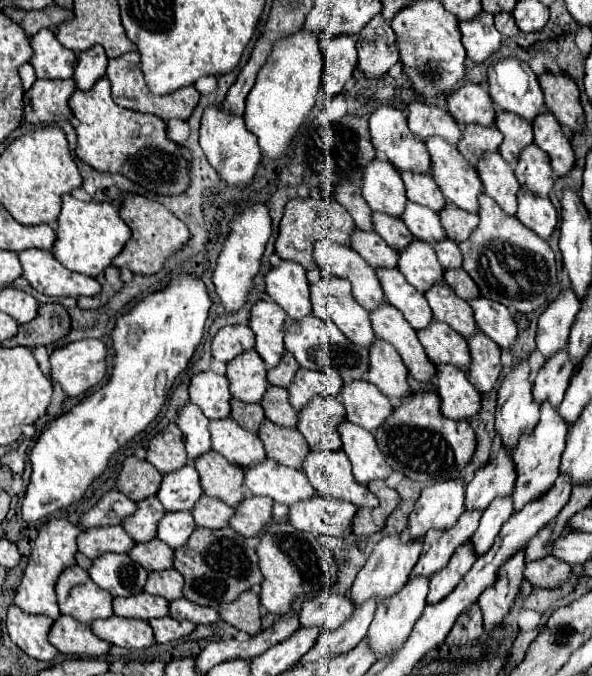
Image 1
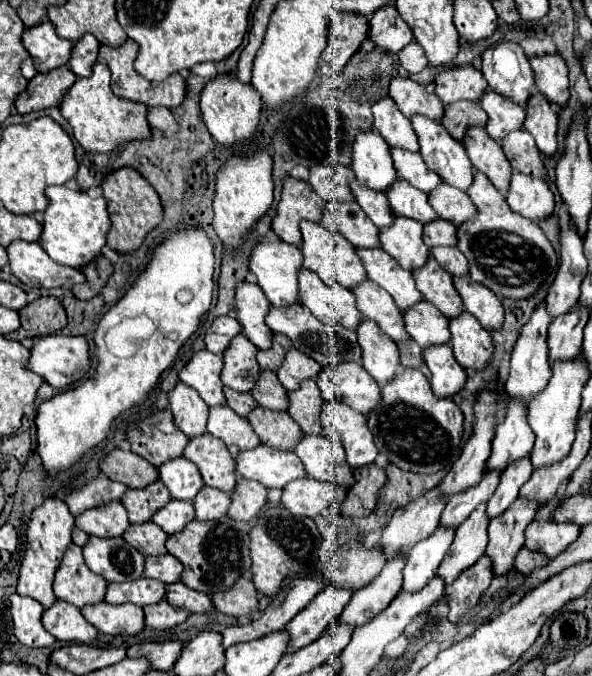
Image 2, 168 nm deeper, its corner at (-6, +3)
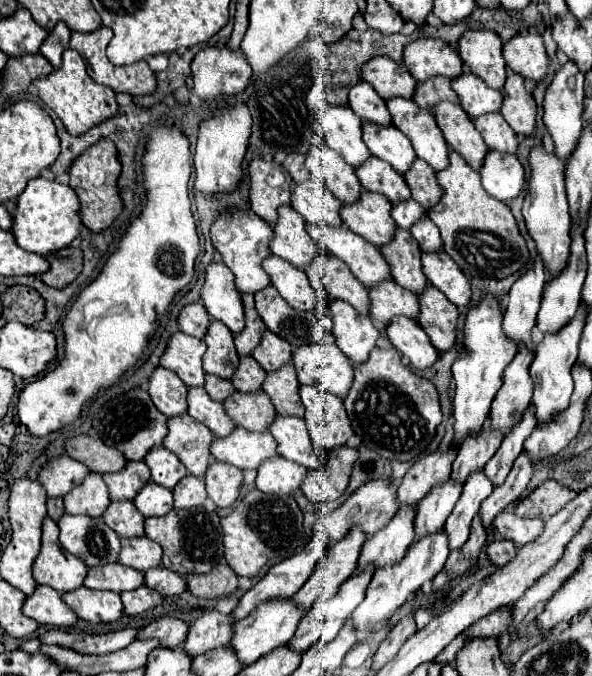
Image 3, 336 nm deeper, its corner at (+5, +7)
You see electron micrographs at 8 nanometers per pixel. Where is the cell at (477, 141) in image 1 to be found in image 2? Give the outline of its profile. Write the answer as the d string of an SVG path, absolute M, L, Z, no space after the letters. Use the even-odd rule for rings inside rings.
M460 102L460 104L446 106L446 114L444 114L442 126L452 134L454 140L464 142L464 136L466 136L468 128L472 128L472 126L486 128L486 122L488 122L488 116L480 108L480 104Z

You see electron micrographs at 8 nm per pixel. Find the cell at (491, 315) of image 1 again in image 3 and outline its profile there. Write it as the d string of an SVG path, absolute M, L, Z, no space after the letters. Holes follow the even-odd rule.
M445 250L437 252L437 256L433 256L433 252L421 252L421 264L427 280L437 290L441 290L455 306L469 304L471 300L469 280L461 272L461 268L457 268L457 264L453 264L453 260L445 256Z

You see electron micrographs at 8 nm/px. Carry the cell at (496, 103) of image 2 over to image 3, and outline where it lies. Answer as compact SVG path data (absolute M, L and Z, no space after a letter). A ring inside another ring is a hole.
M463 72L461 76L457 76L457 80L451 80L451 88L457 92L461 108L471 118L501 110L501 92L489 88L481 78L473 76L471 72Z

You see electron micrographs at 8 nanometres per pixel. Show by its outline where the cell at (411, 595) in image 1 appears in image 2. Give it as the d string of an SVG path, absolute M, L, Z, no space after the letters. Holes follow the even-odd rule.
M436 528L436 532L416 544L406 558L404 566L404 580L402 580L402 592L420 592L434 576L440 566L440 560L446 556L446 550L450 548L454 540L454 532L450 528Z

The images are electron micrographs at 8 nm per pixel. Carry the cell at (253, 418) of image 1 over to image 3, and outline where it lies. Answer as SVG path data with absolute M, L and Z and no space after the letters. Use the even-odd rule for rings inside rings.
M207 374L205 376L205 386L203 386L217 402L223 402L225 398L229 398L233 392L235 392L235 388L233 388L233 384L229 382L229 380L225 380L225 378L217 378L217 376L213 376L213 374Z

